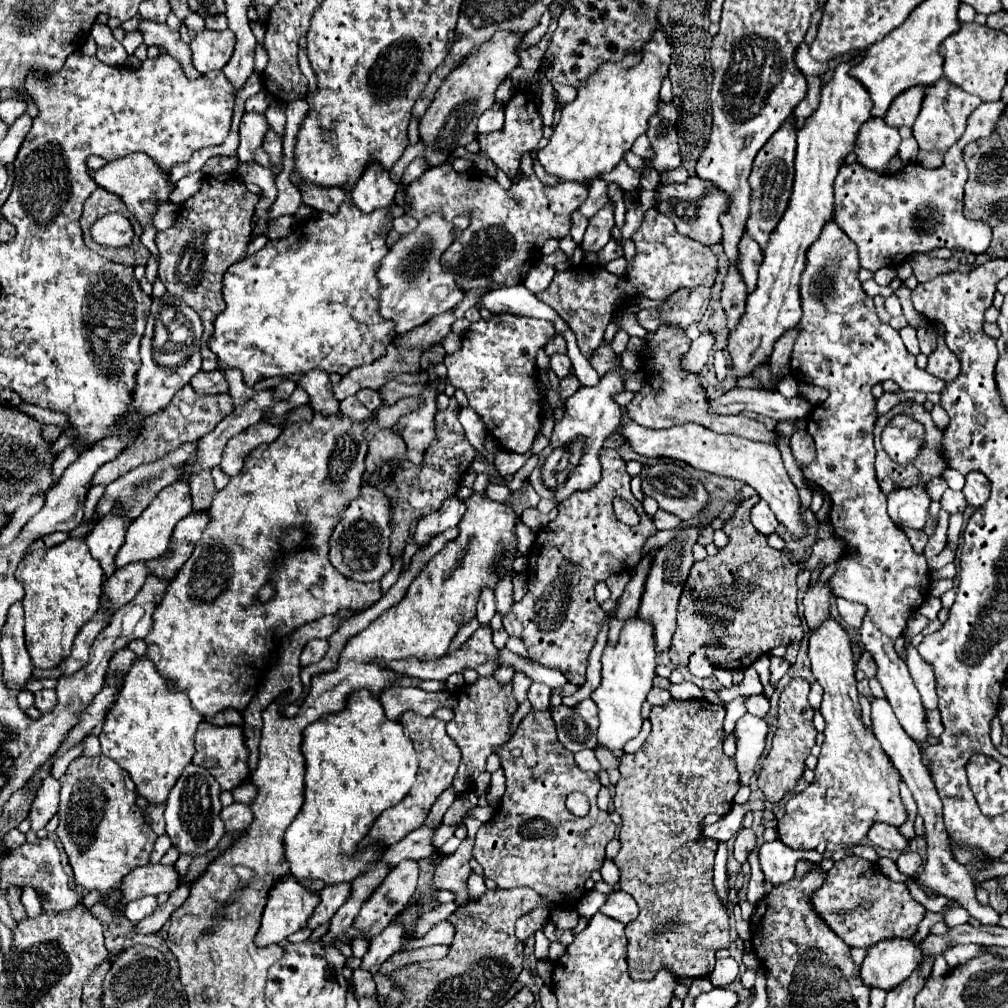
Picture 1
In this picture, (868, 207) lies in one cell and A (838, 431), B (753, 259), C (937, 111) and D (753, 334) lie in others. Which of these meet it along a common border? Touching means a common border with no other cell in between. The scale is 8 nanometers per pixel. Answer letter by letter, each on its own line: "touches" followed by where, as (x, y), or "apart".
A: touches (850, 238)
B: apart
C: touches (964, 129)
D: touches (834, 189)

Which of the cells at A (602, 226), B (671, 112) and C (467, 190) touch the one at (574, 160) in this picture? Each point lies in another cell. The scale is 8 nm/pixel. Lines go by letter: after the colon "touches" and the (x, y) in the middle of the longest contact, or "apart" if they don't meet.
A: apart
B: touches (651, 116)
C: touches (573, 182)

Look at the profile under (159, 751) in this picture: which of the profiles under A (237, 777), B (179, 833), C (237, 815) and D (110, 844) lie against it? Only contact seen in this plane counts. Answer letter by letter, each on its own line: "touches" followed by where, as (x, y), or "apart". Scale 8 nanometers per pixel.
A: touches (193, 740)
B: touches (176, 781)
C: apart
D: touches (123, 769)

